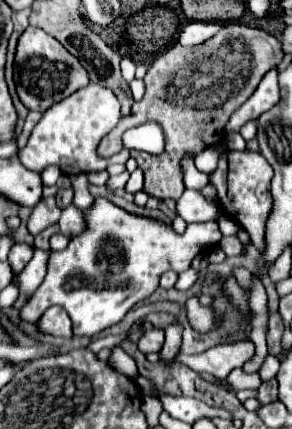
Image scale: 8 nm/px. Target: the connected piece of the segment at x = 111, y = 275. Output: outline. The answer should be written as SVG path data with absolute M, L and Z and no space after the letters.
M96 197L92 207L82 211L86 229L72 237L64 251L52 253L44 283L22 307L24 321L38 321L50 305L62 305L74 325L74 335L96 335L124 319L140 301L156 289L160 275L166 271L186 271L192 259L220 243L218 221L190 223L180 235L158 219L128 213L104 197Z

